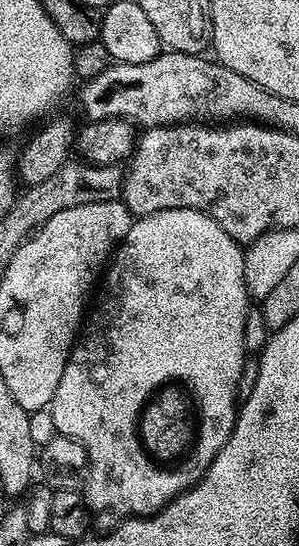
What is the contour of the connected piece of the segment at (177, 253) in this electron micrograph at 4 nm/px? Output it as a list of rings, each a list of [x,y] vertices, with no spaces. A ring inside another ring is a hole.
[[[185,207],[139,216],[115,248],[102,279],[104,292],[96,308],[93,311],[91,308],[82,334],[68,354],[62,381],[58,381],[50,404],[55,430],[79,443],[86,441],[88,469],[82,494],[101,528],[111,529],[125,519],[162,510],[175,495],[181,495],[206,474],[222,445],[226,445],[236,424],[236,390],[246,358],[244,330],[248,327],[250,296],[244,280],[244,257],[241,244],[232,239],[218,221]],[[170,381],[190,381],[200,395],[200,417],[176,419],[168,429],[154,433],[156,437],[200,437],[202,461],[182,473],[160,473],[150,453],[136,441],[134,431],[136,417],[138,421],[146,421],[144,415],[140,417],[140,409]]]

